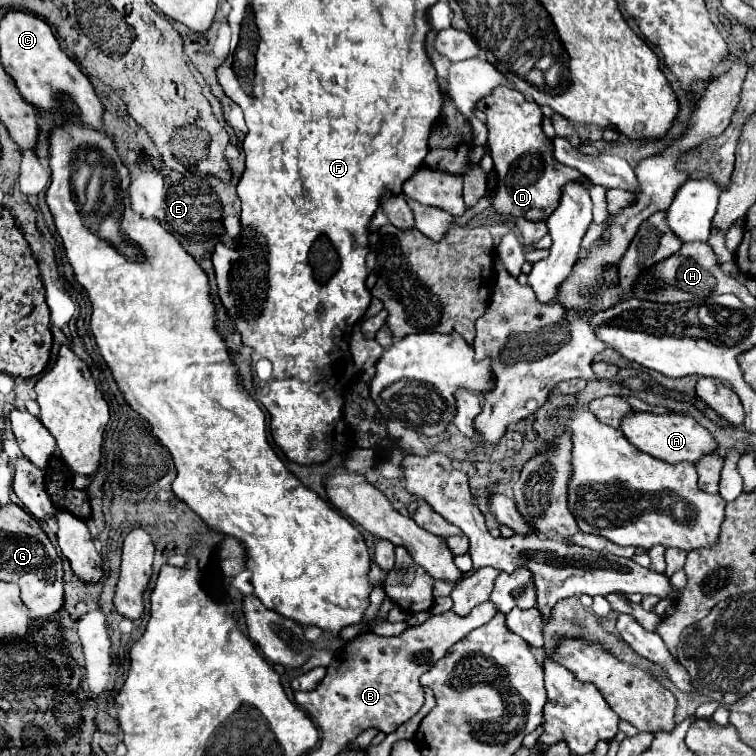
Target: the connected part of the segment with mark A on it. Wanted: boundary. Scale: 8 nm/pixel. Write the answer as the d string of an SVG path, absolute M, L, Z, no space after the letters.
M637 412L637 414L629 414L623 418L621 430L625 432L627 440L633 446L671 464L679 464L679 462L697 464L699 458L715 454L719 450L719 444L713 438L713 434L701 424L697 424L695 418L691 416L681 416L681 414L661 416L661 414L651 414L651 412Z

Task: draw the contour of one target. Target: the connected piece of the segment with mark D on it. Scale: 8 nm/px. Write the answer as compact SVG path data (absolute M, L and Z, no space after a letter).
M497 88L493 94L479 100L477 108L487 114L491 158L499 176L495 190L487 190L485 194L491 198L491 208L495 212L507 214L511 218L525 218L529 222L545 222L559 206L561 188L567 182L587 184L579 172L555 160L553 144L541 130L541 110L521 92L511 88Z

